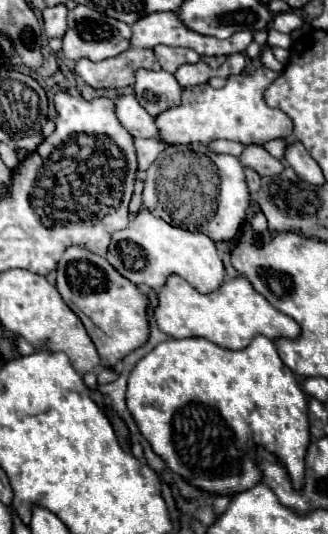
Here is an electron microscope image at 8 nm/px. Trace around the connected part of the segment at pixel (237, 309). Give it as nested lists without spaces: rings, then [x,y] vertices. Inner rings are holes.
[[[170,276],[164,288],[158,290],[158,308],[154,312],[156,322],[162,332],[172,338],[206,338],[216,346],[228,350],[246,348],[252,338],[266,336],[270,340],[290,338],[296,340],[300,336],[300,326],[280,310],[276,310],[262,294],[258,294],[244,276],[224,282],[212,294],[198,294],[186,280],[178,276]]]

